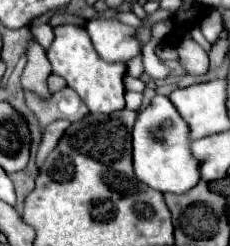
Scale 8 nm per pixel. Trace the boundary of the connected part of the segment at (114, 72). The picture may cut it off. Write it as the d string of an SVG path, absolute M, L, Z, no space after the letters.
M65 24L53 28L55 40L47 52L47 58L53 66L53 74L63 76L67 80L67 86L71 86L83 100L91 113L111 114L121 108L125 108L125 84L123 78L127 74L125 62L105 62L97 50L93 48L93 42L85 28Z

